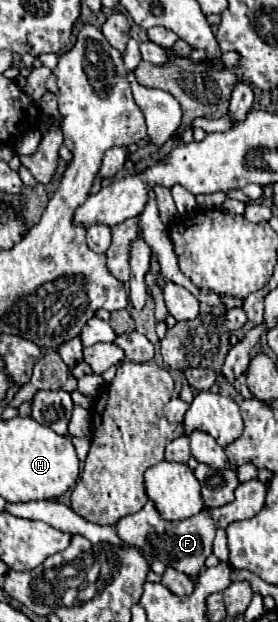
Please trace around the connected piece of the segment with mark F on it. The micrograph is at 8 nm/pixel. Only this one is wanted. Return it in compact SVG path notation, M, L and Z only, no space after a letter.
M148 502L136 514L120 518L116 522L116 532L128 546L134 546L144 556L148 556L148 560L160 560L166 566L180 570L188 576L198 576L200 570L204 568L204 560L212 552L212 540L216 534L216 526L212 526L212 518L208 518L206 510L202 510L200 514L188 520L164 522L160 514L156 514L156 508L152 506L152 502Z

